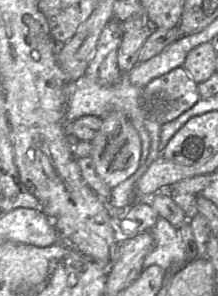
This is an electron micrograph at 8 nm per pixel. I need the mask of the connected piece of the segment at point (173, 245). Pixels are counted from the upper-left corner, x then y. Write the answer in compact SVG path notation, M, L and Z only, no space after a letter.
M159 217L150 229L154 239L154 249L146 256L143 269L157 265L167 270L174 263L187 263L184 248L175 226Z

